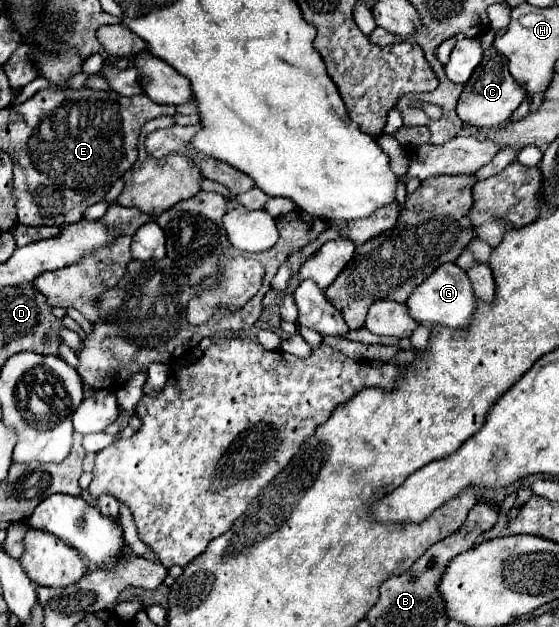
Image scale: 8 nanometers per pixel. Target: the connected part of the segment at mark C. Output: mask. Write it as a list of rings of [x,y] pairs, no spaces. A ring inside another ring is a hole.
[[[490,48],[484,52],[484,58],[472,72],[468,84],[464,84],[464,92],[460,94],[456,114],[464,124],[478,128],[498,128],[512,116],[512,112],[522,104],[522,100],[524,88],[520,88],[512,80],[508,72],[508,60],[504,60],[504,56],[500,56],[494,48]]]

